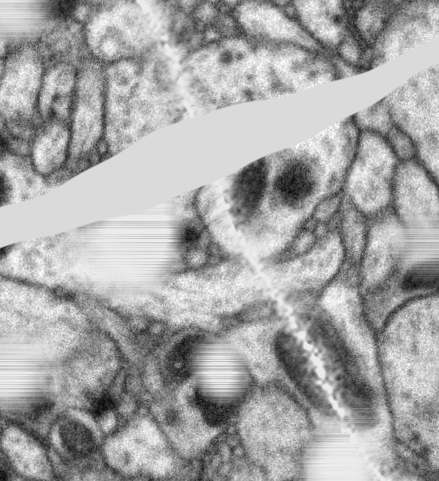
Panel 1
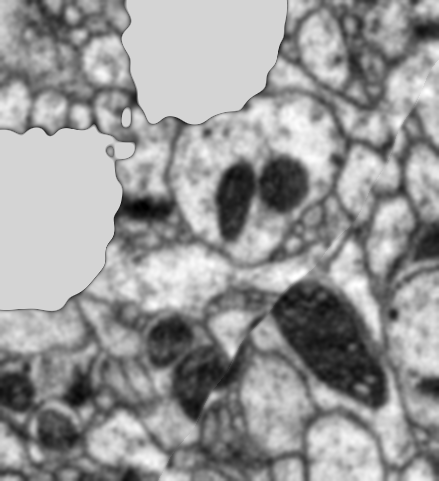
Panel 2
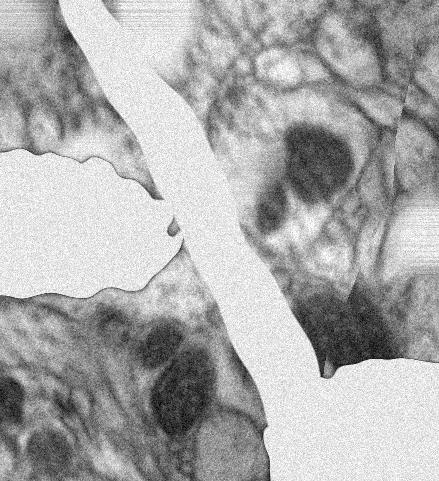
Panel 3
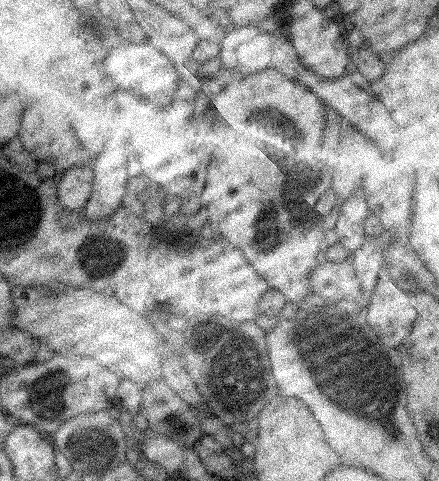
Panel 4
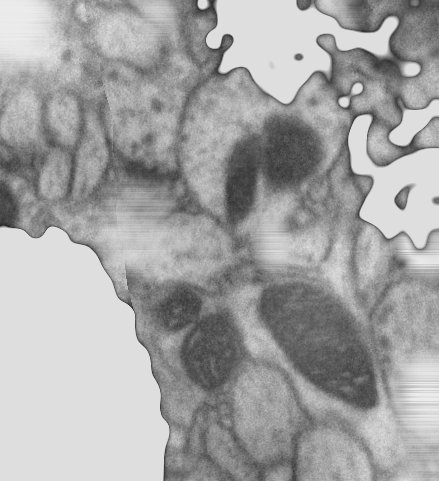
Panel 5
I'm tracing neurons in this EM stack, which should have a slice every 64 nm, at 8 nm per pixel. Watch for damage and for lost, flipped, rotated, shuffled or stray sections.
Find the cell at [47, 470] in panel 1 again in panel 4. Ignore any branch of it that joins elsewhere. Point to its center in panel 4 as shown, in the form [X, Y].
[32, 459]

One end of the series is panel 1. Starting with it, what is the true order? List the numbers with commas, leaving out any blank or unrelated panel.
1, 2, 5, 3, 4

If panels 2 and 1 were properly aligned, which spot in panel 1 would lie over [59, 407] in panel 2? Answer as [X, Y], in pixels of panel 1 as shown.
[81, 419]

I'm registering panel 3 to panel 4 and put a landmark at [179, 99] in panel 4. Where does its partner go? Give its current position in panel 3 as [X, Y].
[200, 91]

